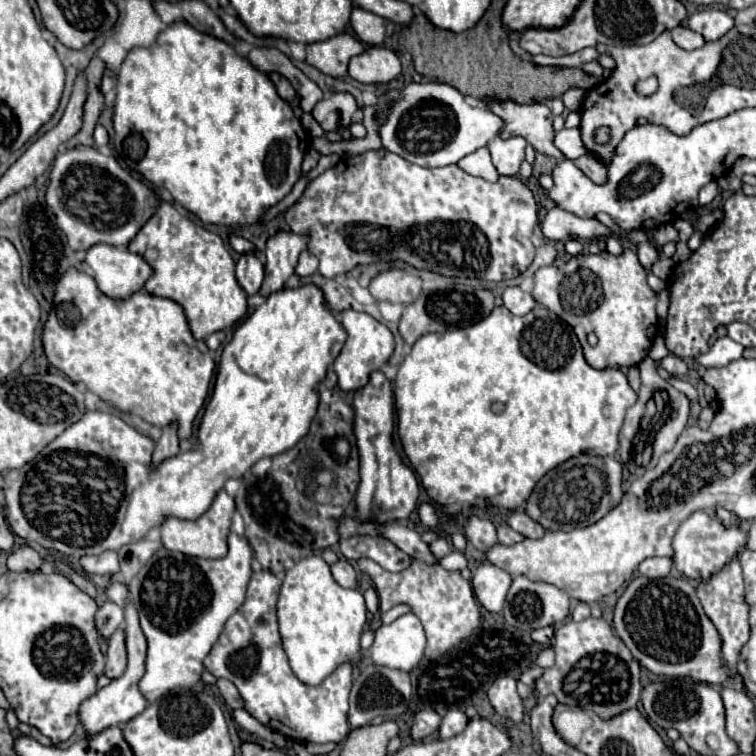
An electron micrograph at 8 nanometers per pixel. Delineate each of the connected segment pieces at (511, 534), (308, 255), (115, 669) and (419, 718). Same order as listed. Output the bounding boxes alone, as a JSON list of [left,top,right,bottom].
[[498,524,524,544],[296,250,318,278],[106,630,126,678],[412,710,440,742]]

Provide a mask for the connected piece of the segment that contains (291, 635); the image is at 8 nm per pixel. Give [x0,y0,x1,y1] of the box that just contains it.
[278,556,366,686]

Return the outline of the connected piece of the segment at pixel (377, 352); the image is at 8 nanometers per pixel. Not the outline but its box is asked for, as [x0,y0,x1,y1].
[334,310,394,392]

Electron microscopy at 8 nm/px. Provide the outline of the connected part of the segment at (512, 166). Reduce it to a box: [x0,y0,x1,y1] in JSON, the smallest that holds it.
[488,136,526,176]

